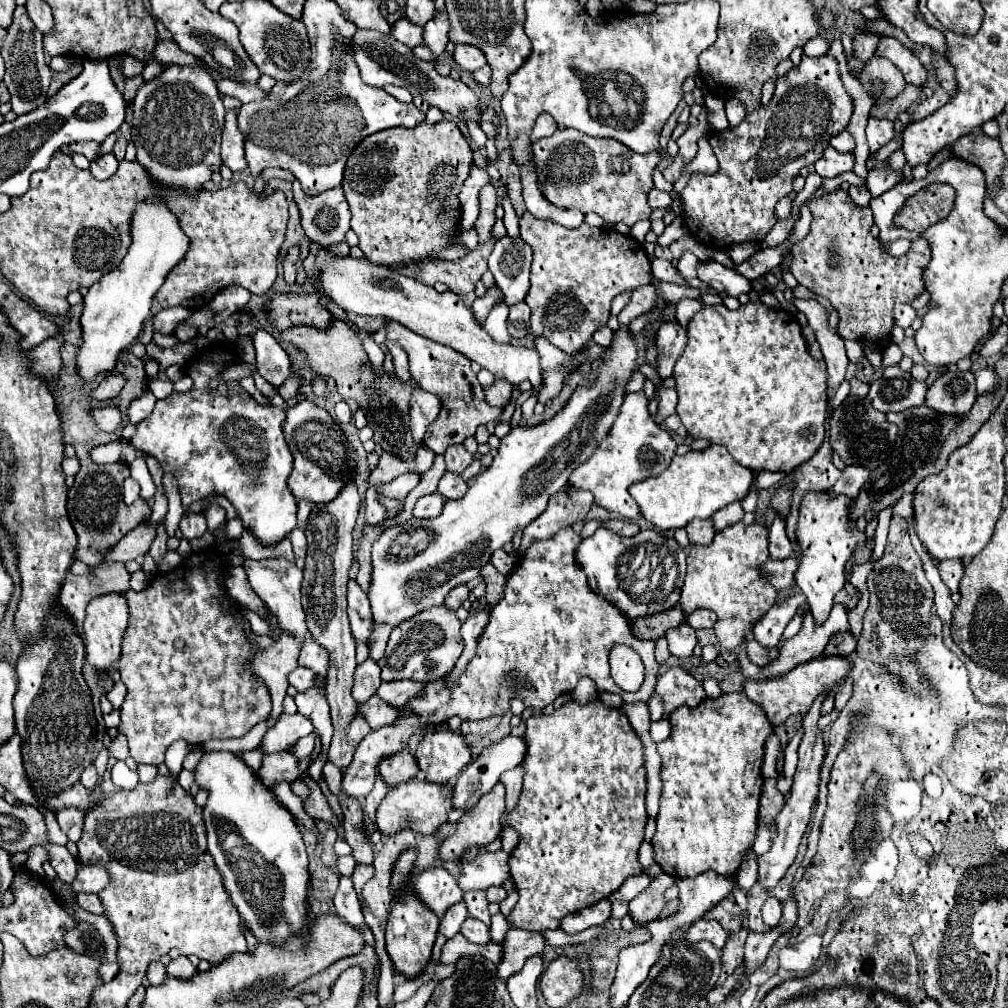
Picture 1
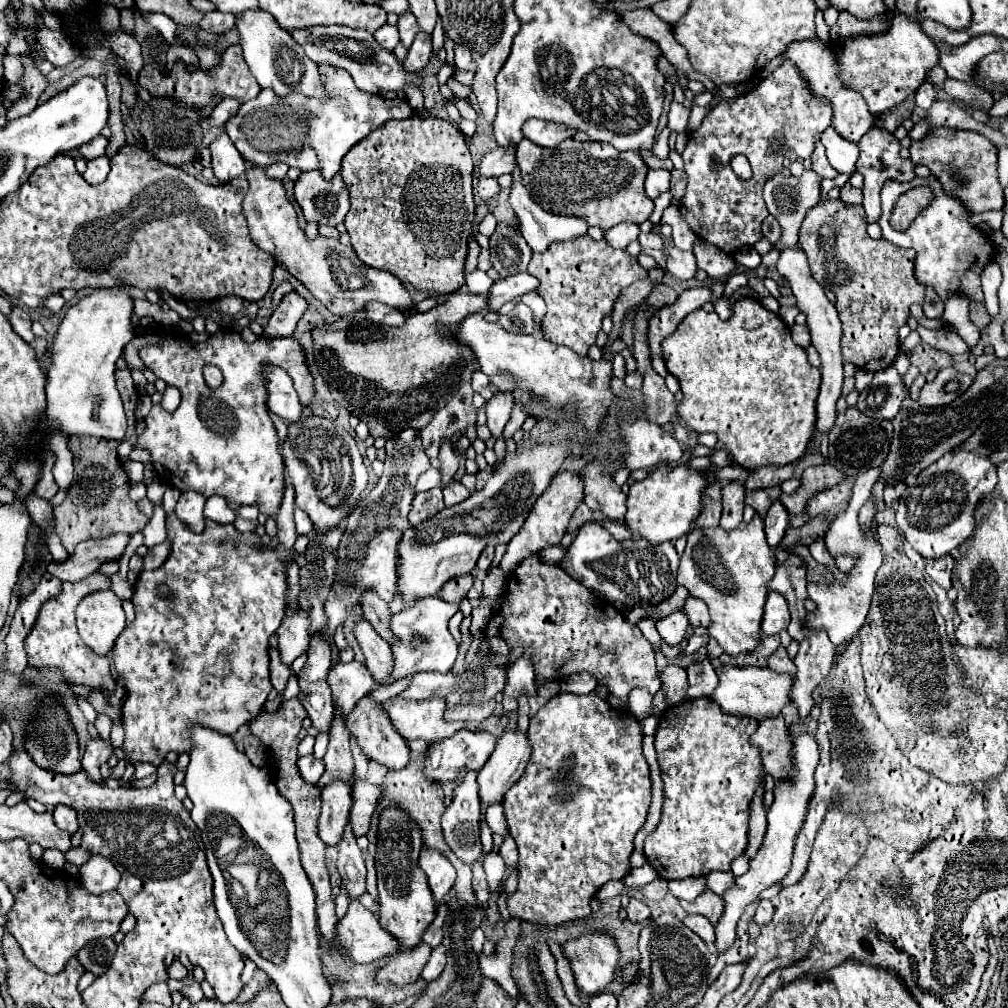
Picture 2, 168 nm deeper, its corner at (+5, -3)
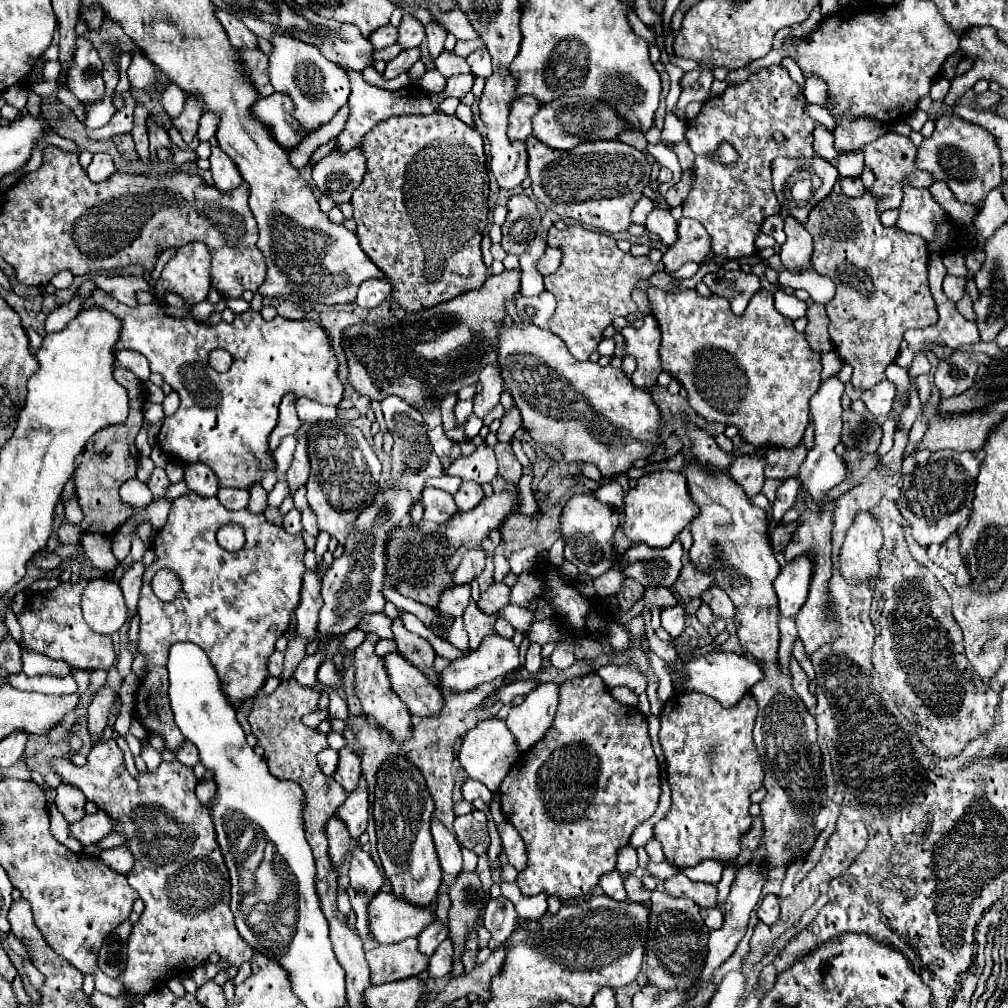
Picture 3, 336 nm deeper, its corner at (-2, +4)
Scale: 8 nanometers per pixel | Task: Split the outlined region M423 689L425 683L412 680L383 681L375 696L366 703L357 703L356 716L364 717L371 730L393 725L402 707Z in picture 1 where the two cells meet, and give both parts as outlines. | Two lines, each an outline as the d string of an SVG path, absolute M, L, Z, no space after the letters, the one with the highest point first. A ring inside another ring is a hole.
M412 680L383 681L375 695L379 700L386 701L388 705L401 710L410 698L417 697L423 689L425 689L425 683L413 682Z
M376 695L371 696L366 703L357 703L356 716L364 717L371 730L393 725L397 721L399 713L399 708L379 700Z

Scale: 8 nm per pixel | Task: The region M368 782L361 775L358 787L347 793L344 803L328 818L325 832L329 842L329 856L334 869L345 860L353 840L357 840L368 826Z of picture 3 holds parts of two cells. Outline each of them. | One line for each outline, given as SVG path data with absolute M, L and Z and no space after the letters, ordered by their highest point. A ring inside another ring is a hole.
M361 775L358 787L347 793L344 803L336 810L336 816L344 821L345 827L353 840L357 840L368 826L368 782Z
M336 813L331 818L328 818L325 832L329 842L330 861L332 861L334 869L338 870L339 865L345 860L344 857L351 849L350 844L352 844L353 838L348 833L344 821L340 820Z

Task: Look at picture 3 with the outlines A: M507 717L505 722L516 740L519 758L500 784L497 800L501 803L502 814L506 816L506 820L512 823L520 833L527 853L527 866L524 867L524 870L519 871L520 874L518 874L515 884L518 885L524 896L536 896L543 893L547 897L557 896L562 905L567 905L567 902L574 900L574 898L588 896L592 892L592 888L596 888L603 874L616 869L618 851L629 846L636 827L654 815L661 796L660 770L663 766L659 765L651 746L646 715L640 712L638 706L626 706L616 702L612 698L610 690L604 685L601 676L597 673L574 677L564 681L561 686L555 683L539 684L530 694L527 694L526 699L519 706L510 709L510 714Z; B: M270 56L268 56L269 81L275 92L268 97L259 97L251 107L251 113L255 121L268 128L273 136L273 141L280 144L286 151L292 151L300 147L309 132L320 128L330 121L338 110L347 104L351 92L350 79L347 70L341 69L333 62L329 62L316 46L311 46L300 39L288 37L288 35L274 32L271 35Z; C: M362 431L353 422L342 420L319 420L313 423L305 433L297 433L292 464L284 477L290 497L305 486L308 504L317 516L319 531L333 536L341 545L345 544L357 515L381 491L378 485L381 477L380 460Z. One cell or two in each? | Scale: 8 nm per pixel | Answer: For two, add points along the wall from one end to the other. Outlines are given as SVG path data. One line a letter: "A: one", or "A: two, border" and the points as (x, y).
A: two, border (559, 686), (558, 703), (552, 723), (534, 745), (519, 755)
B: two, border (275, 92), (280, 91), (289, 97), (294, 104), (293, 115), (308, 132)
C: two, border (305, 433), (306, 453), (310, 466), (305, 485)

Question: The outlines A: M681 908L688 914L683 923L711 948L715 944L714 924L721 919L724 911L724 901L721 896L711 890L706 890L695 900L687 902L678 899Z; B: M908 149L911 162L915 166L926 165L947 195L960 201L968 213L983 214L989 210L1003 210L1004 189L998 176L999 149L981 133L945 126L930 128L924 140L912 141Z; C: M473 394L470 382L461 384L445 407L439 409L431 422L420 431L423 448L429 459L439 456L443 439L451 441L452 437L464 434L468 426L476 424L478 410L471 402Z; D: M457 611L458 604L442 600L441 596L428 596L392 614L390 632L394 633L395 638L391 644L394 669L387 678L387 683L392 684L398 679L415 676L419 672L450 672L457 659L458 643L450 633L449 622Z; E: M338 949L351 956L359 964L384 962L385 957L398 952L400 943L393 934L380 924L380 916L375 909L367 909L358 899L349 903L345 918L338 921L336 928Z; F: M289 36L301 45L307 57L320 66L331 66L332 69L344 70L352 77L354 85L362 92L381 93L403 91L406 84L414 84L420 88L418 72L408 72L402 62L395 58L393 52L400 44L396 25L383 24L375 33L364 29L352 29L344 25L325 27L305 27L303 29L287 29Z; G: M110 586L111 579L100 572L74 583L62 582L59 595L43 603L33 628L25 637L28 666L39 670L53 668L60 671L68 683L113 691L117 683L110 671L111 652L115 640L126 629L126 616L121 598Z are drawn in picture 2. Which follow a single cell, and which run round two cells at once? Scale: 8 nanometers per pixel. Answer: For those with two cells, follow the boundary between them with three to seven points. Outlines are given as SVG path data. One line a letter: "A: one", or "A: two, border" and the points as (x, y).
A: two, border (688, 914), (702, 914), (713, 924)
B: one
C: one
D: one
E: one
F: two, border (372, 34), (384, 48), (391, 52)
G: two, border (109, 588), (89, 593), (76, 606), (75, 626), (80, 638), (98, 655), (110, 655)

